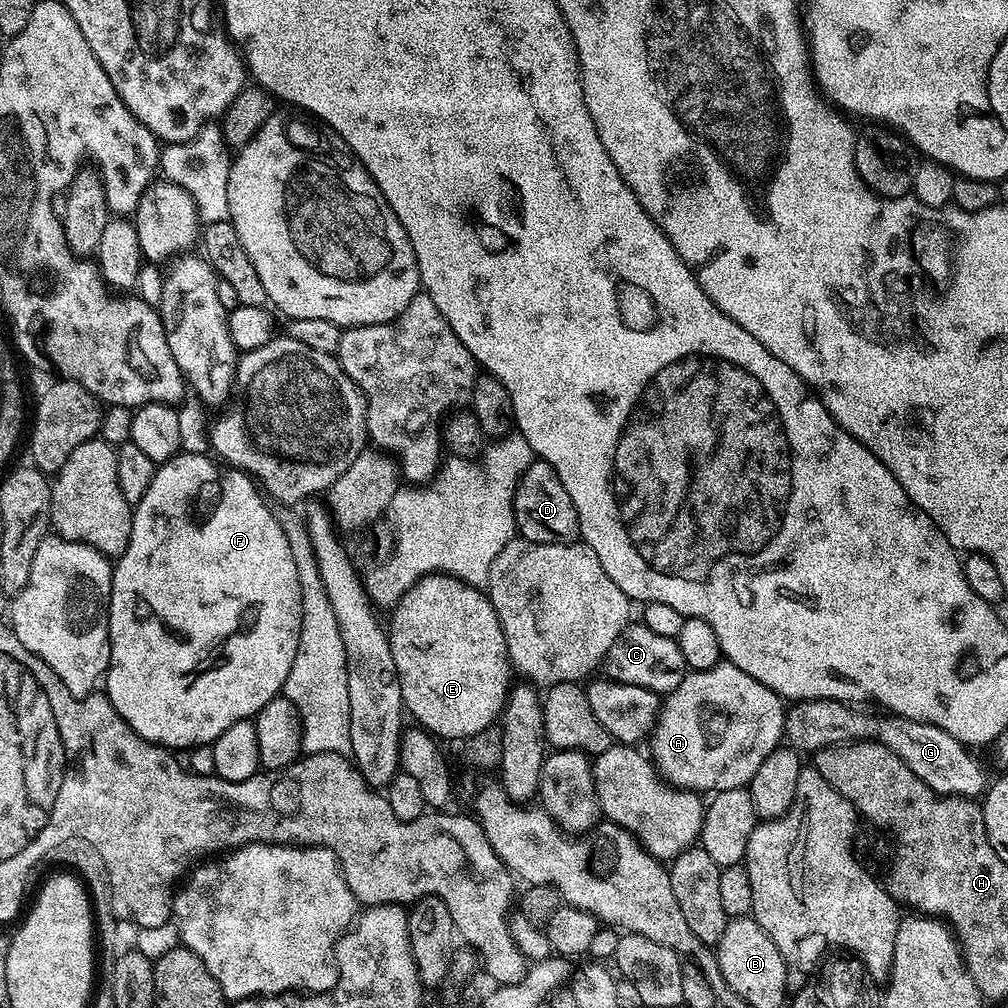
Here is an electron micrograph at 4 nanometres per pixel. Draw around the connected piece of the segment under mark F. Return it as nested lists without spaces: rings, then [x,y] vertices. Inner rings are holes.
[[[184,450],[157,467],[146,494],[142,494],[140,501],[133,507],[130,542],[112,569],[112,593],[108,607],[110,658],[102,684],[103,687],[108,687],[106,695],[114,710],[134,732],[150,743],[169,750],[191,750],[200,744],[211,745],[218,734],[222,734],[222,730],[229,726],[234,726],[234,722],[255,718],[262,706],[266,706],[266,702],[283,693],[286,674],[290,674],[290,666],[294,666],[294,654],[298,654],[298,638],[302,626],[302,590],[298,590],[294,544],[288,541],[279,518],[268,509],[269,501],[262,495],[257,481],[239,468],[217,463],[208,456],[199,456],[196,452]]]

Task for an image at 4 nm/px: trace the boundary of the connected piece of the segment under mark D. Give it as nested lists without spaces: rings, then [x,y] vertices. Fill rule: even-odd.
[[[533,459],[530,467],[520,475],[520,481],[514,494],[514,514],[516,531],[523,539],[539,544],[559,544],[572,542],[580,535],[580,523],[574,502],[562,486],[562,478],[550,466],[550,462]]]

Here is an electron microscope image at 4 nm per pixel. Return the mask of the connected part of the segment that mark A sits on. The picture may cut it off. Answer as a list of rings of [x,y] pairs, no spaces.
[[[727,662],[715,664],[705,672],[689,671],[678,686],[663,697],[660,715],[650,732],[652,752],[650,759],[656,771],[673,788],[681,788],[697,794],[715,794],[743,788],[754,778],[758,766],[766,757],[781,747],[784,735],[785,701],[774,690],[762,686],[746,670]]]

